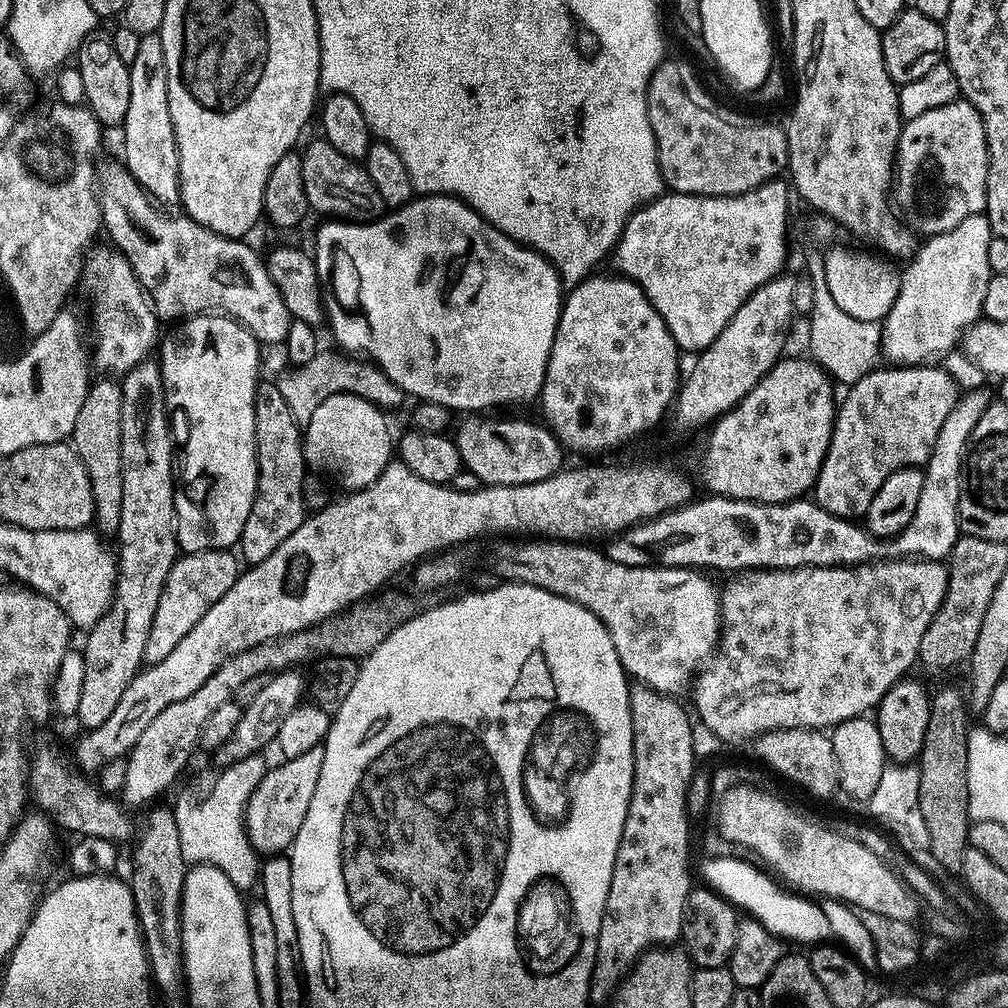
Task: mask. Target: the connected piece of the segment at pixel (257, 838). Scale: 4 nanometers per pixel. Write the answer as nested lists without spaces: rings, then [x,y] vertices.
[[[323,747],[306,750],[306,754],[298,754],[298,758],[284,760],[277,768],[269,767],[265,771],[262,782],[254,790],[244,811],[244,824],[248,827],[248,837],[260,854],[284,854],[291,849],[294,838],[306,818],[306,810],[310,810],[310,798],[314,798],[314,789],[318,787],[318,774],[322,774]]]

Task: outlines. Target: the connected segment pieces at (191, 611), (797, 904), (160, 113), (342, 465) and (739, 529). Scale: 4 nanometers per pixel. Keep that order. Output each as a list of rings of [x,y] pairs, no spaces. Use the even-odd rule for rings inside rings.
[[[228,550],[219,552],[189,552],[181,555],[170,570],[170,574],[164,583],[162,594],[158,598],[158,610],[154,610],[154,622],[150,626],[150,638],[146,638],[146,650],[144,651],[144,664],[157,664],[198,626],[202,614],[234,586],[234,582],[240,577],[242,564],[235,555]]]
[[[712,857],[702,860],[701,880],[719,893],[733,907],[745,912],[749,917],[764,925],[766,930],[785,941],[804,942],[808,945],[820,944],[831,937],[832,930],[819,903],[796,895],[792,896],[783,887],[776,887],[777,881],[758,870],[751,861],[732,857]],[[809,900],[809,901],[808,901]],[[815,903],[815,904],[814,904]]]
[[[159,35],[140,37],[138,54],[134,62],[129,64],[128,69],[130,70],[130,110],[126,110],[126,118],[122,125],[123,163],[157,205],[175,205],[180,199],[178,146],[174,134],[174,122],[170,118],[166,50],[162,50]]]
[[[335,392],[312,408],[302,432],[305,465],[334,475],[347,491],[372,485],[394,456],[394,436],[392,440],[390,426],[377,406],[353,392]]]
[[[981,386],[968,391],[959,397],[954,406],[954,410],[950,410],[949,417],[942,424],[942,430],[938,432],[938,438],[934,442],[934,450],[930,454],[928,463],[923,465],[922,471],[924,481],[922,482],[922,494],[918,497],[918,510],[914,510],[914,518],[910,518],[910,522],[900,533],[894,538],[874,538],[867,527],[861,526],[859,523],[844,520],[840,516],[830,514],[826,510],[822,510],[822,506],[816,504],[815,499],[801,498],[791,500],[785,504],[759,504],[757,500],[735,500],[729,496],[713,496],[705,495],[705,500],[699,498],[693,499],[691,502],[683,504],[681,508],[675,508],[673,512],[664,512],[660,516],[654,517],[652,520],[643,520],[641,524],[635,524],[632,528],[627,528],[624,532],[617,532],[615,536],[607,541],[606,554],[614,562],[622,562],[622,566],[659,566],[662,568],[694,568],[697,570],[709,570],[708,568],[717,568],[720,572],[728,572],[727,574],[739,574],[745,570],[753,568],[825,568],[826,566],[838,566],[843,564],[851,566],[853,564],[871,564],[878,560],[887,560],[889,558],[919,558],[922,560],[939,560],[952,555],[952,548],[960,539],[962,533],[960,530],[960,511],[958,510],[958,502],[960,501],[960,482],[964,475],[964,458],[968,455],[968,439],[970,434],[974,434],[974,426],[978,426],[978,418],[982,418],[982,414],[986,414],[988,405],[993,403],[994,396],[987,392],[987,387]]]

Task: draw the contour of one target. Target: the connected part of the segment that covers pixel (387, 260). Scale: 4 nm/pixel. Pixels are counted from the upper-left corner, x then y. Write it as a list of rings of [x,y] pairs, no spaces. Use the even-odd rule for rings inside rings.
[[[425,196],[413,198],[404,208],[398,208],[389,211],[380,217],[379,220],[371,222],[345,222],[343,220],[333,219],[331,222],[324,222],[324,225],[316,232],[316,252],[314,251],[314,259],[316,262],[316,273],[320,279],[320,287],[324,298],[324,310],[326,313],[327,327],[332,327],[332,336],[341,344],[339,347],[348,354],[359,354],[361,357],[367,358],[371,363],[379,366],[382,371],[392,379],[393,385],[397,389],[400,388],[404,392],[409,392],[412,396],[417,396],[417,401],[426,404],[437,404],[443,408],[451,410],[453,413],[464,412],[460,414],[480,414],[485,410],[483,408],[492,408],[495,404],[528,404],[539,401],[540,391],[544,385],[546,378],[546,366],[550,362],[550,350],[554,346],[554,334],[558,330],[558,318],[560,317],[560,309],[563,308],[566,299],[566,288],[557,274],[556,268],[541,252],[535,252],[532,248],[519,244],[514,238],[510,238],[506,234],[502,234],[502,230],[498,230],[490,222],[483,220],[480,215],[472,209],[469,204],[465,204],[462,200],[457,200],[455,196]]]

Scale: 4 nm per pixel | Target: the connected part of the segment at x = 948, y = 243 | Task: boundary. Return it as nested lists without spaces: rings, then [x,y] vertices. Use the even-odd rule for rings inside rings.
[[[981,214],[958,222],[958,226],[946,230],[946,234],[927,237],[919,245],[916,255],[907,261],[908,269],[903,269],[897,300],[882,321],[880,351],[885,361],[896,366],[924,366],[935,361],[932,360],[935,356],[943,357],[961,343],[964,333],[981,319],[984,311],[986,286],[994,275],[986,258],[992,238],[987,215]]]

